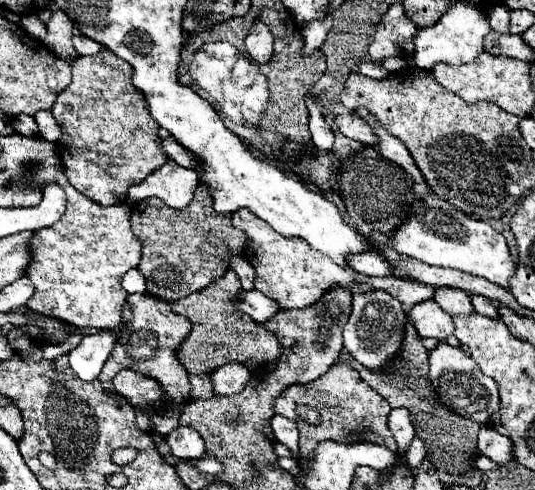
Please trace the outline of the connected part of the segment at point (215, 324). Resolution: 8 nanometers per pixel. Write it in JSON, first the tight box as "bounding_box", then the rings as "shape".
{"bounding_box":[172,271,282,375],"shape":[[[226,271],[220,279],[216,279],[202,291],[172,303],[172,311],[178,315],[186,315],[186,319],[192,323],[192,331],[178,351],[178,359],[190,375],[212,373],[216,367],[228,361],[246,363],[248,359],[254,359],[258,363],[270,363],[280,357],[282,347],[278,345],[278,339],[260,323],[256,323],[234,307],[234,297],[240,291],[242,287],[236,273]]]}

